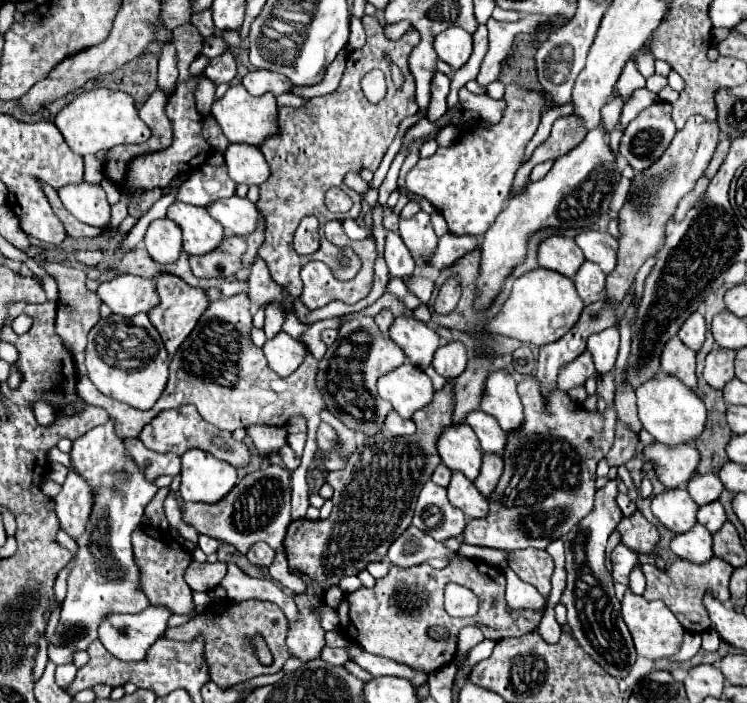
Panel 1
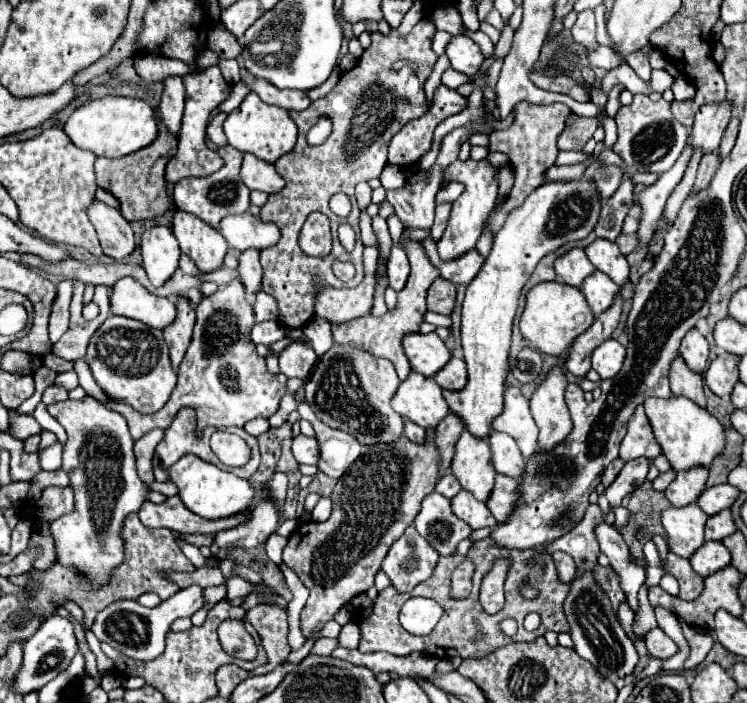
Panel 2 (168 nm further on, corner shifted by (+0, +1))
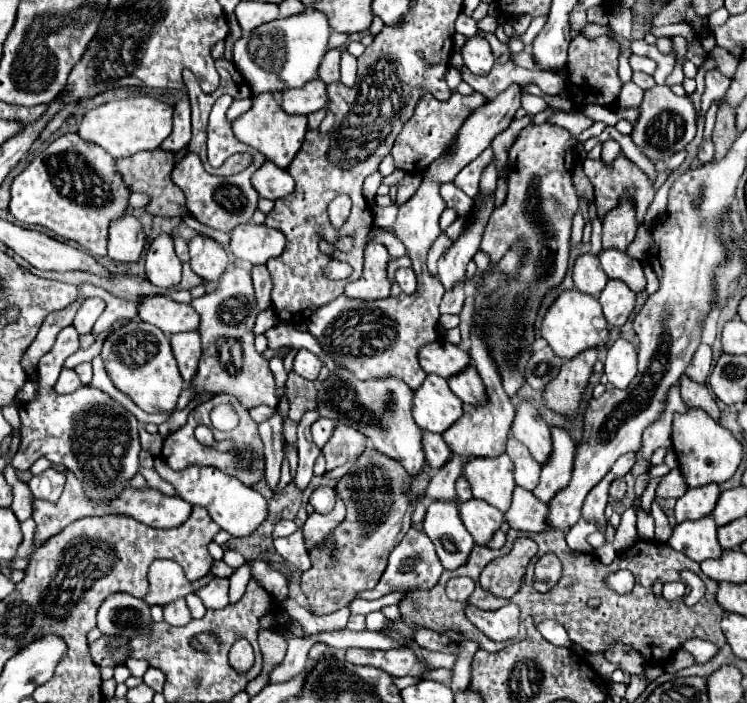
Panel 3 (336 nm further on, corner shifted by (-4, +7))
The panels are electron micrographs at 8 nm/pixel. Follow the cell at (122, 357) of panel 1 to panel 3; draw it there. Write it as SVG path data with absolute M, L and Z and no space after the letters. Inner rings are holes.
M127 321L119 329L113 329L103 343L101 357L105 361L107 375L113 385L133 399L137 407L147 413L171 411L179 399L183 389L183 377L177 369L177 361L173 357L167 335L155 325L143 321Z

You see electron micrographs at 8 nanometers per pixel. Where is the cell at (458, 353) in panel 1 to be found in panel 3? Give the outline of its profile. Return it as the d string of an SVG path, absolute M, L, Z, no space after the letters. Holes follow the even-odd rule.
M469 363L469 367L465 367L465 371L449 377L447 383L449 383L451 391L465 403L479 405L485 401L485 387L481 383L477 369L471 363Z

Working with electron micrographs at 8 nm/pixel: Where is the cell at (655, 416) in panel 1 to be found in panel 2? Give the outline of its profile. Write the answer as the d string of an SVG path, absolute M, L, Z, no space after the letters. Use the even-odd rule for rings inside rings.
M685 397L671 399L645 399L645 413L653 427L653 435L663 449L663 455L669 459L671 467L677 471L689 471L693 467L711 467L711 463L725 451L725 429L723 425L701 409L697 403Z

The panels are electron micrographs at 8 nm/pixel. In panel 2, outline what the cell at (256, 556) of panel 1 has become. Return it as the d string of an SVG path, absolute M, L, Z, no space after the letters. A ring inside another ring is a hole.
M273 533L273 535L267 539L267 545L265 545L269 559L275 561L275 563L279 563L279 561L281 561L281 551L283 551L285 545L287 545L287 537L281 537L281 535Z

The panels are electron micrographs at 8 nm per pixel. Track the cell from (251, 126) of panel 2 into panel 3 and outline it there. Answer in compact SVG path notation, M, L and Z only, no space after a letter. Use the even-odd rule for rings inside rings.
M257 93L253 95L253 105L247 113L239 115L233 123L233 133L235 137L245 143L251 145L253 149L257 149L259 153L263 153L269 161L273 161L277 167L287 169L287 165L293 161L295 153L299 151L303 139L305 139L305 131L307 131L307 117L301 115L289 115L285 113L279 103L273 99L271 93Z

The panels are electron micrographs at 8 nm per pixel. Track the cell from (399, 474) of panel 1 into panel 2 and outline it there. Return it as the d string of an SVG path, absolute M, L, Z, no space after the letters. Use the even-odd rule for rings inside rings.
M427 431L427 443L417 445L409 439L401 437L391 445L373 445L349 467L349 471L337 481L333 489L333 513L323 523L301 523L289 537L287 547L283 549L283 561L295 569L303 585L309 589L309 599L301 611L301 629L303 635L309 637L315 629L321 629L333 615L347 605L353 597L367 593L373 585L377 571L389 551L389 547L403 535L403 531L413 523L421 509L421 501L429 495L437 485L439 473L439 455L433 441L433 431Z

